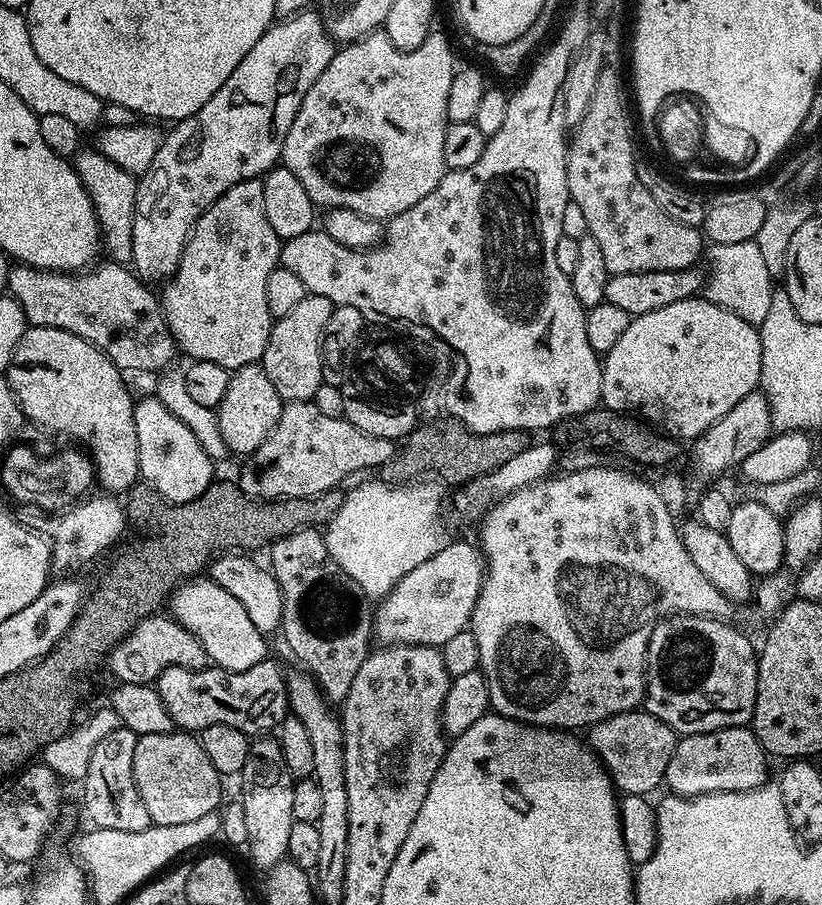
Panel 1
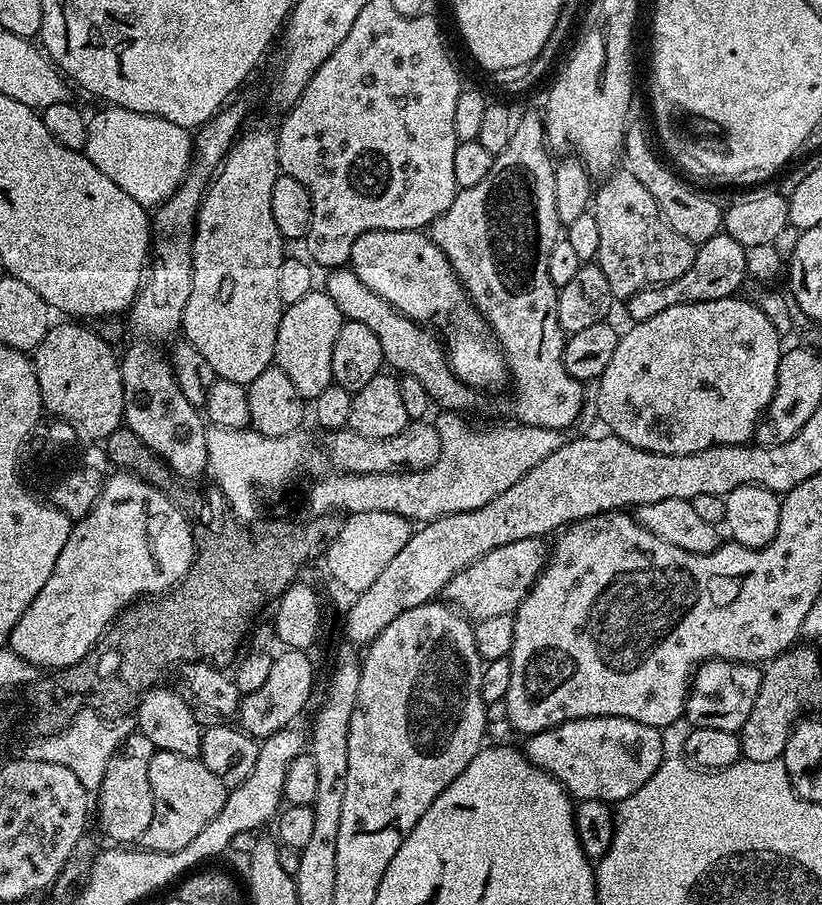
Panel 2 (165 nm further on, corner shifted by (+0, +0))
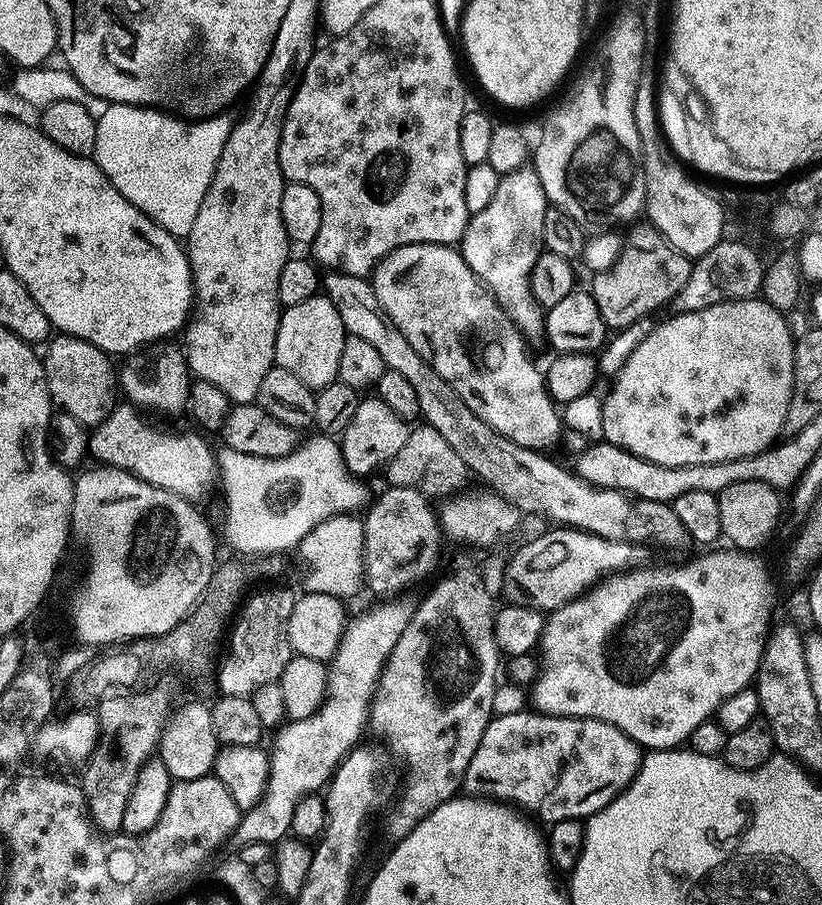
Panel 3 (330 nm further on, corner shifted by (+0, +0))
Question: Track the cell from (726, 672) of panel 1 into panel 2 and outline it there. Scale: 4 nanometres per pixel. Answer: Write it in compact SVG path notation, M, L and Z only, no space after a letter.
M708 660L692 673L688 696L684 699L684 716L692 728L709 728L739 733L754 710L762 672L754 664L736 664L732 660Z

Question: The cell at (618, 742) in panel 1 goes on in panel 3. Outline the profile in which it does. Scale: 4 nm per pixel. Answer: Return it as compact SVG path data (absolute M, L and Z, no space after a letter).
M523 710L505 716L493 715L474 756L470 758L470 766L466 766L462 788L472 798L491 798L517 809L525 808L538 819L545 820L548 826L563 820L583 821L624 791L624 787L636 777L641 759L640 745L606 722L581 716L545 716Z

